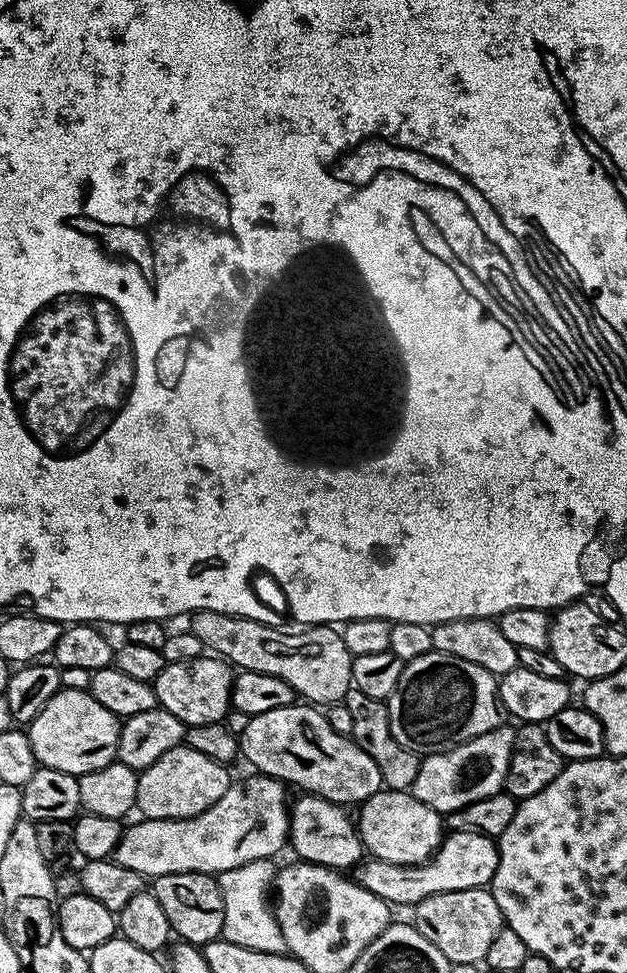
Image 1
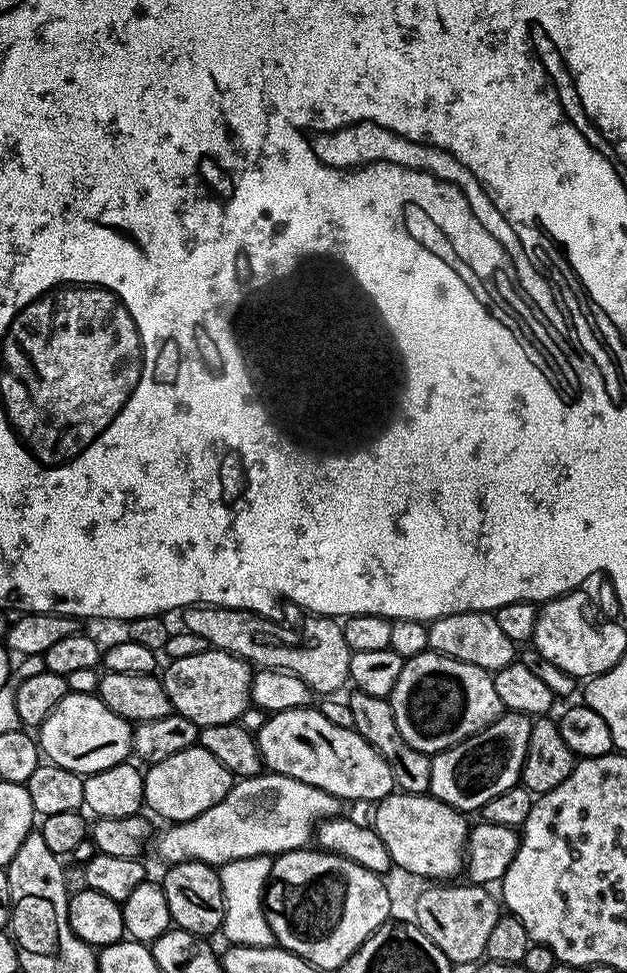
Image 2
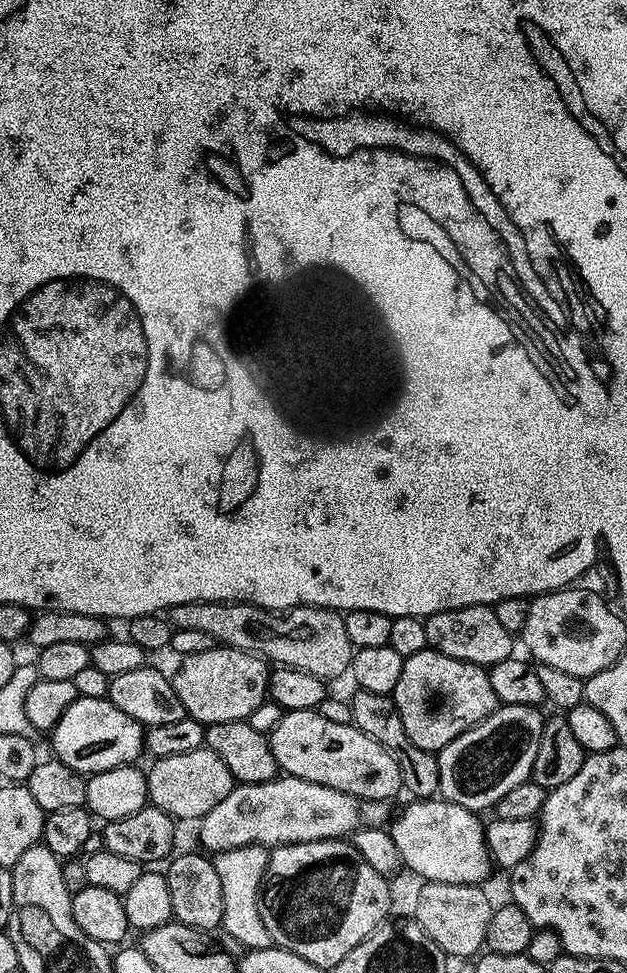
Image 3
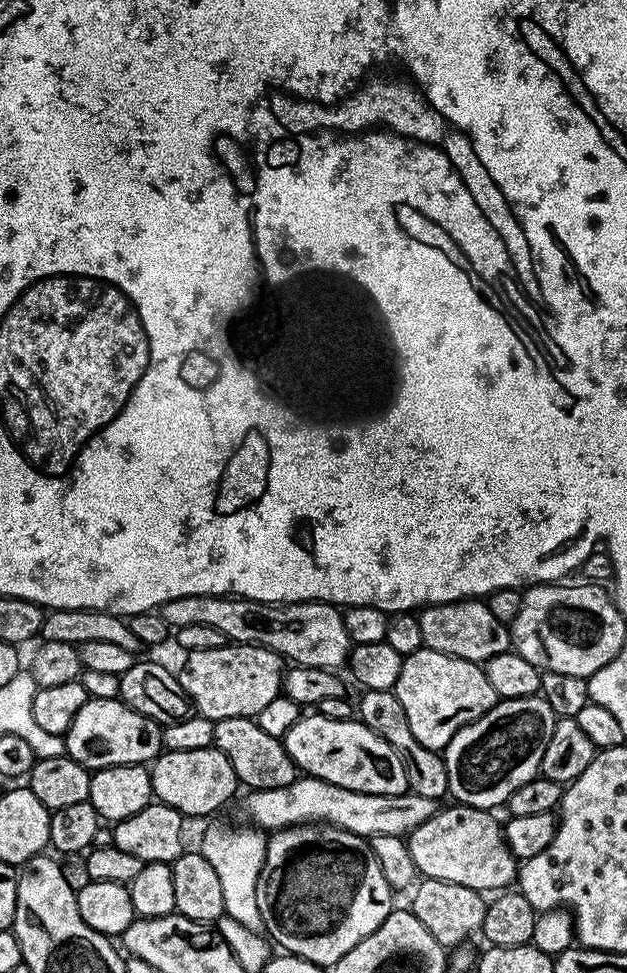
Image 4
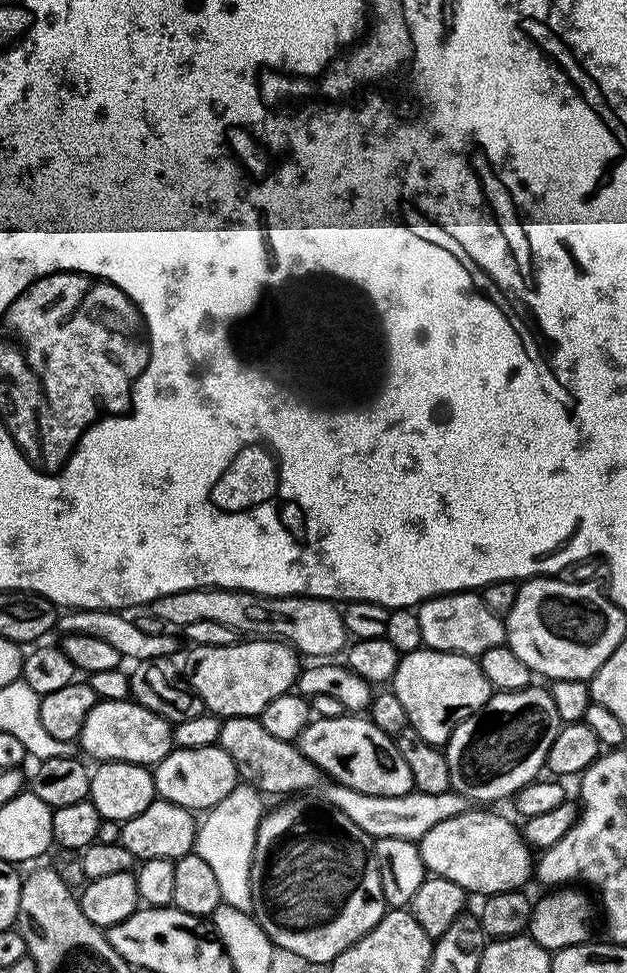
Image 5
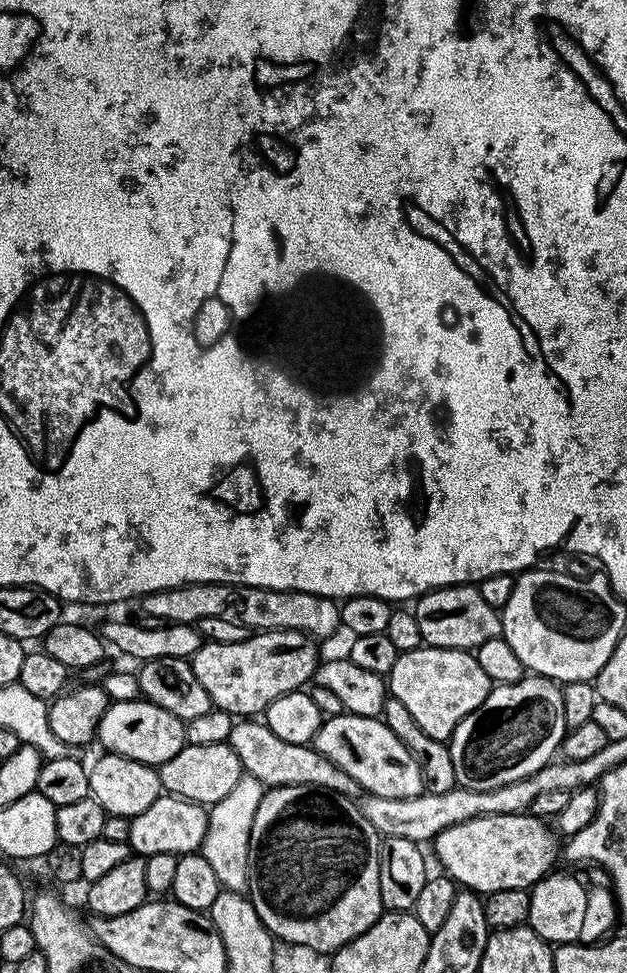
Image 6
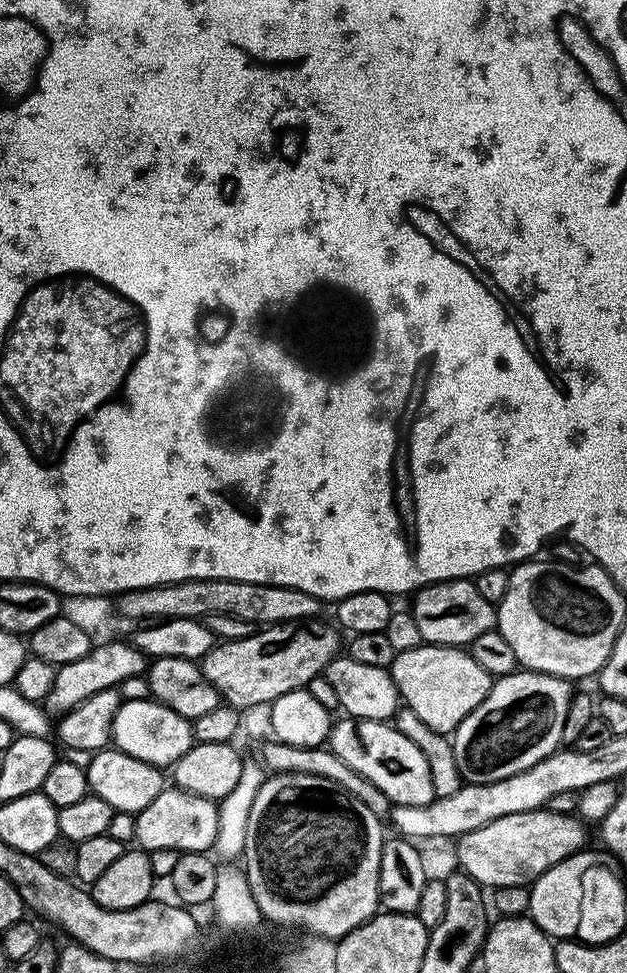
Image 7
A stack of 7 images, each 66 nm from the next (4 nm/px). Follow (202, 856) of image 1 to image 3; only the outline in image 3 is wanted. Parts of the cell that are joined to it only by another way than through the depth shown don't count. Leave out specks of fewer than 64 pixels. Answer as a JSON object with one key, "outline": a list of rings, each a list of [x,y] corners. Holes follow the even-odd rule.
{"outline":[[[280,774],[270,782],[237,783],[218,806],[199,821],[200,840],[209,848],[209,853],[215,854],[247,844],[279,846],[344,838],[361,827],[360,807],[357,797],[342,790]]]}

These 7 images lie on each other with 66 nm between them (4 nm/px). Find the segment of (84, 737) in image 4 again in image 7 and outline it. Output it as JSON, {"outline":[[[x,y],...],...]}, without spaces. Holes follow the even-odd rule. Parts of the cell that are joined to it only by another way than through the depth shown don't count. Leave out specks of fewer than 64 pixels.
{"outline":[[[151,698],[146,700],[124,700],[118,714],[114,714],[111,743],[119,752],[130,754],[161,770],[178,762],[194,743],[194,724],[182,714],[170,710]]]}

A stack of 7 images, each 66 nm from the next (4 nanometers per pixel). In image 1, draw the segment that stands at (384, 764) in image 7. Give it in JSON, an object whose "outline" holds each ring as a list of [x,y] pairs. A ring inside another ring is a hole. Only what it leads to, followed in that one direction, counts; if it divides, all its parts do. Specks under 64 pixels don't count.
{"outline":[[[304,702],[250,716],[250,726],[246,726],[239,742],[243,759],[248,759],[257,773],[272,776],[288,786],[297,784],[305,793],[321,796],[333,804],[356,806],[384,788],[374,758],[359,748],[355,740],[338,734],[319,707]]]}

